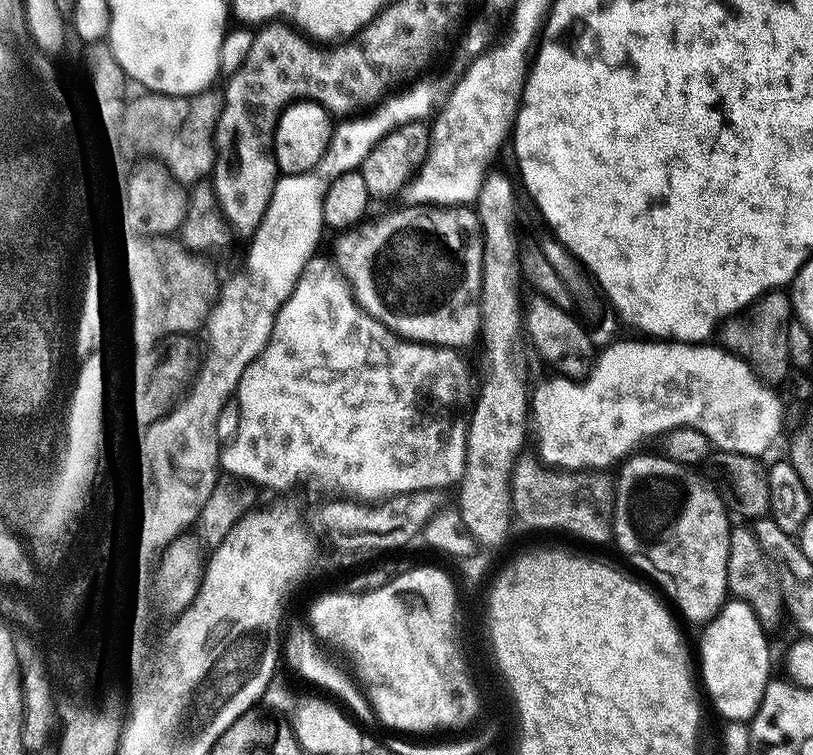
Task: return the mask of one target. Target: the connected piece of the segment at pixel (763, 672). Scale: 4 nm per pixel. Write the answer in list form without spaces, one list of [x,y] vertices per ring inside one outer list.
[[[729,599],[725,602],[721,608],[719,614],[713,618],[713,620],[709,620],[707,624],[703,625],[702,631],[704,632],[700,636],[700,668],[698,664],[698,672],[704,675],[704,684],[702,680],[702,688],[708,691],[708,696],[712,699],[712,704],[717,708],[718,711],[724,715],[723,719],[725,721],[743,721],[748,722],[751,721],[752,717],[756,715],[756,712],[760,708],[760,703],[762,702],[762,698],[764,697],[764,692],[767,690],[768,685],[770,683],[770,675],[768,676],[768,671],[772,668],[772,652],[768,649],[768,640],[770,640],[769,633],[764,631],[764,628],[758,622],[758,618],[754,614],[754,610],[750,610],[750,606],[746,606],[746,602],[742,602],[741,600],[733,600]]]

